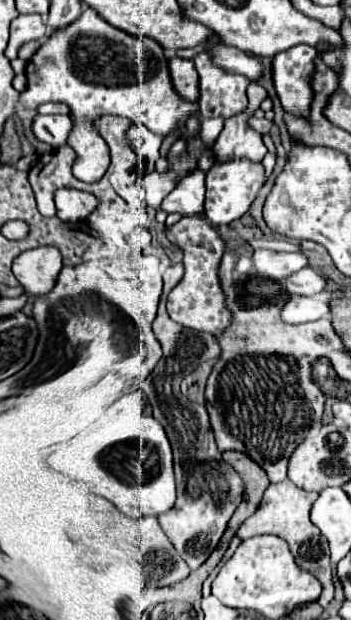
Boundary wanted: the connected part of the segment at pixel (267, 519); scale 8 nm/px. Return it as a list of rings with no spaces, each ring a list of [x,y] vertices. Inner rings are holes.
[[[284,479],[284,483],[270,485],[266,489],[256,513],[240,525],[236,537],[240,541],[248,539],[250,535],[262,535],[262,533],[282,537],[288,543],[296,563],[300,563],[302,569],[310,571],[310,575],[316,575],[316,579],[322,583],[322,581],[326,581],[326,569],[332,569],[332,567],[330,567],[328,541],[320,535],[318,527],[312,525],[312,521],[308,517],[310,515],[310,505],[314,503],[314,499],[316,499],[316,493],[308,493],[308,491],[298,489],[290,479]]]

